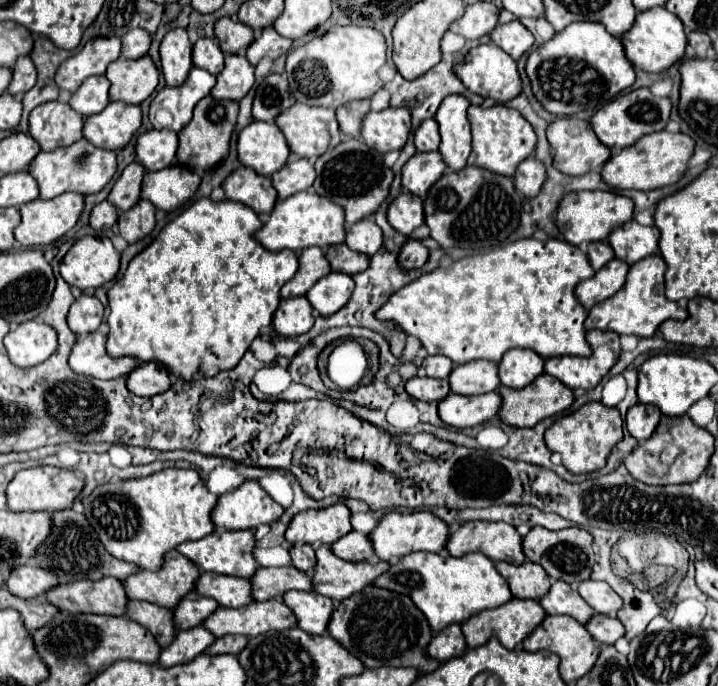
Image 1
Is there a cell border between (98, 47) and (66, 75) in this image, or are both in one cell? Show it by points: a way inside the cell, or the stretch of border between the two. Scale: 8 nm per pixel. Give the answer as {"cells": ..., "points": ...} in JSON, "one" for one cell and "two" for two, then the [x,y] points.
{"cells":"one","points":[[96,57],[71,65]]}

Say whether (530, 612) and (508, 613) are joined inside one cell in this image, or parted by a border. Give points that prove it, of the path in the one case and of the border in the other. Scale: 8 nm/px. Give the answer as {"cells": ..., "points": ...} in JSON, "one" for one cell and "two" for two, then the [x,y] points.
{"cells":"one","points":[[519,608]]}

